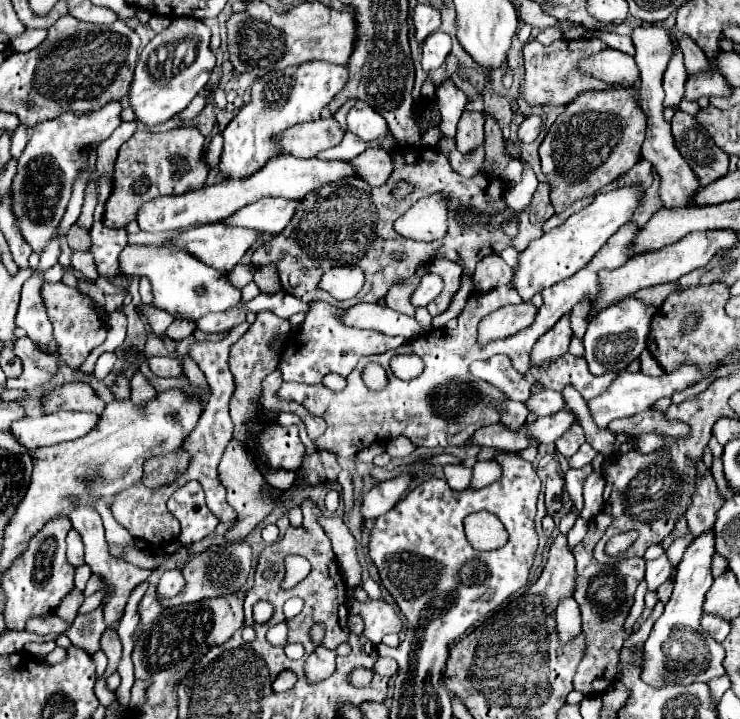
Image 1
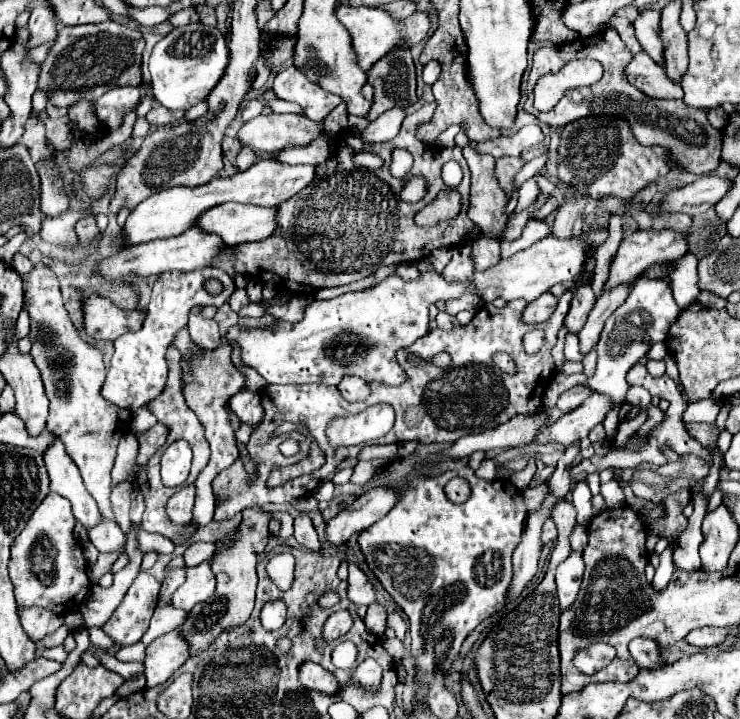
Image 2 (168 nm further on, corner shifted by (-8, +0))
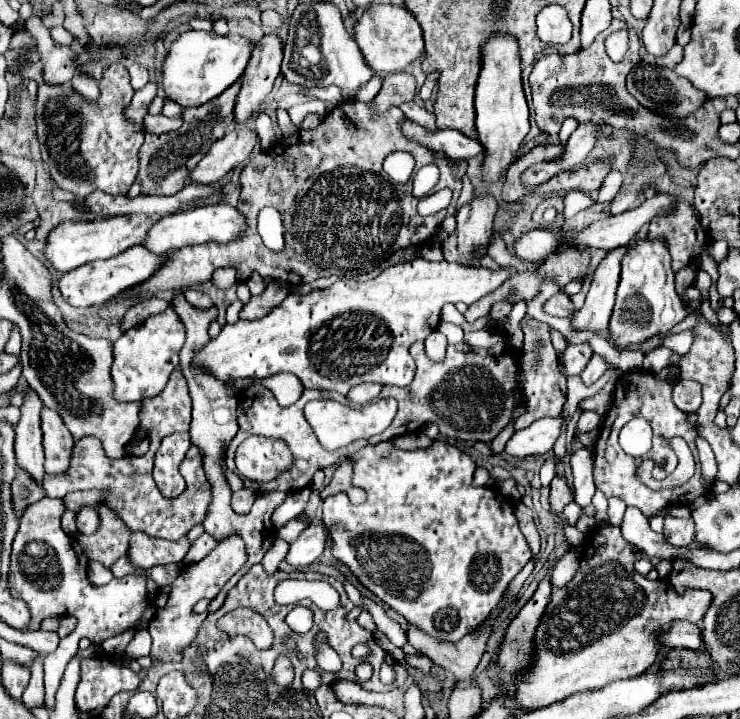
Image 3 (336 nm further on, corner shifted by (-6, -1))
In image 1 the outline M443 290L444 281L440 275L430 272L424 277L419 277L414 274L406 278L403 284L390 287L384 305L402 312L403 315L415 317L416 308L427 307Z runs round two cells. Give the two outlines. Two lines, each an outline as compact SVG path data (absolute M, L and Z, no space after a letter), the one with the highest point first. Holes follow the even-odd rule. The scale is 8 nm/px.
M426 273L421 280L420 285L411 295L412 306L415 308L427 307L428 303L444 290L444 281L440 275Z
M417 274L406 278L403 284L394 284L390 287L387 296L384 300L384 305L395 309L395 311L402 312L404 315L415 317L415 307L412 306L411 295L420 285L421 277Z

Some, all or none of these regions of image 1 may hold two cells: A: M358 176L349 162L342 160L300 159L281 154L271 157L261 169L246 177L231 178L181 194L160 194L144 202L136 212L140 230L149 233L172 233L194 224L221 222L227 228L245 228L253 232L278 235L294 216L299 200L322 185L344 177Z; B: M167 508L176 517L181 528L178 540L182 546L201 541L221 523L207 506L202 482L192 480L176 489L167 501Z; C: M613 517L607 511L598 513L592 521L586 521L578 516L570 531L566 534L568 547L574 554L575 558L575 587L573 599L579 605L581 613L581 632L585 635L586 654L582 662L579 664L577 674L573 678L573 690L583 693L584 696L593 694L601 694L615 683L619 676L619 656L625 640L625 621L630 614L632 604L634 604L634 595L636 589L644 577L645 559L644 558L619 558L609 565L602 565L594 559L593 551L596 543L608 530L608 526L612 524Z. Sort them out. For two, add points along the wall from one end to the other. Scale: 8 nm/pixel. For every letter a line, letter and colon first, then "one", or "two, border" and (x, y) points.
A: two, border (298, 200), (287, 199), (281, 196), (263, 196), (258, 200), (243, 205), (221, 221)
B: one
C: two, border (589, 522), (584, 536), (570, 549)

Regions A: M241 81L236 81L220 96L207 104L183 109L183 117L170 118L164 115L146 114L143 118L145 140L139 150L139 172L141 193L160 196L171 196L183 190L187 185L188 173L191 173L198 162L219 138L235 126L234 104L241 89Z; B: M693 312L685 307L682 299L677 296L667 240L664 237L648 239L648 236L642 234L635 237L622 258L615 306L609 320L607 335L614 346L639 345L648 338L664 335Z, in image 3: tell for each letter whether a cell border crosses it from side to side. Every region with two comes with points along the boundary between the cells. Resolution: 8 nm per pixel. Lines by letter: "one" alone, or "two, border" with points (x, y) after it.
A: two, border (183, 117), (181, 124), (176, 129), (164, 133), (145, 132)
B: one

